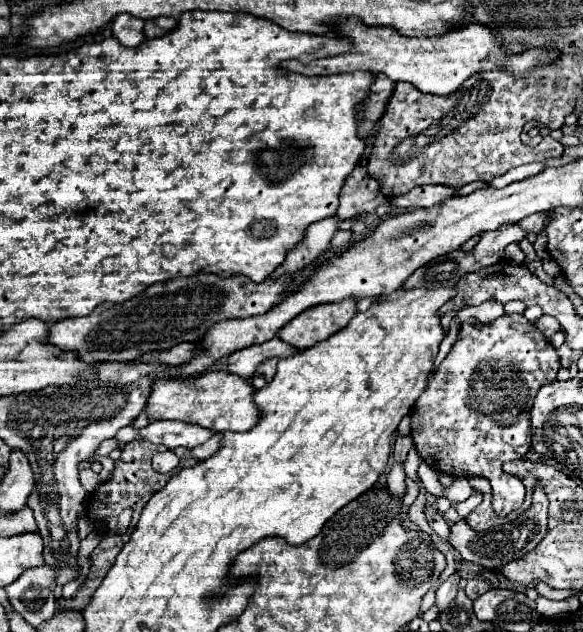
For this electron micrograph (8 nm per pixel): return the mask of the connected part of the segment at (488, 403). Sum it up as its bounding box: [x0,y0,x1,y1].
[411,314,559,516]

